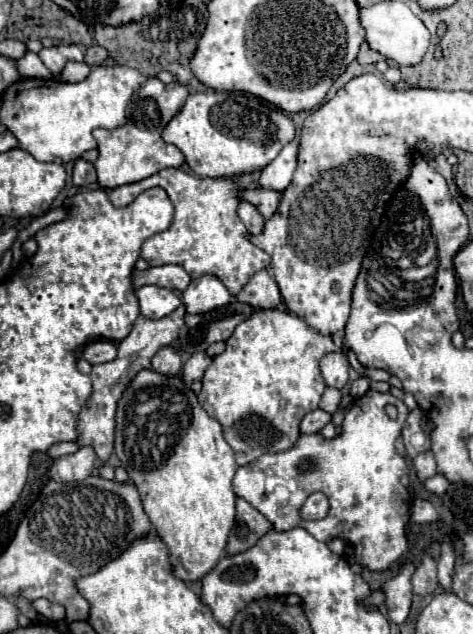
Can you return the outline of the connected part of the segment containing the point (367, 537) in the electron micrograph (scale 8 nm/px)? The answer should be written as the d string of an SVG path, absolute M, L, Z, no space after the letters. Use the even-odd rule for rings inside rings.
M369 390L369 394L355 400L345 412L339 436L329 440L321 434L301 434L289 450L265 454L237 468L233 490L239 498L257 508L277 532L301 526L321 542L341 538L355 546L359 564L369 570L387 570L407 550L405 526L409 522L411 496L399 480L401 474L407 472L407 462L395 450L395 438L401 434L407 414L409 410L403 400ZM387 404L397 406L399 416L395 420L385 414ZM271 476L293 480L299 488L275 488L267 492L265 480ZM313 492L323 492L329 498L329 514L321 520L303 520L299 514L301 506Z

